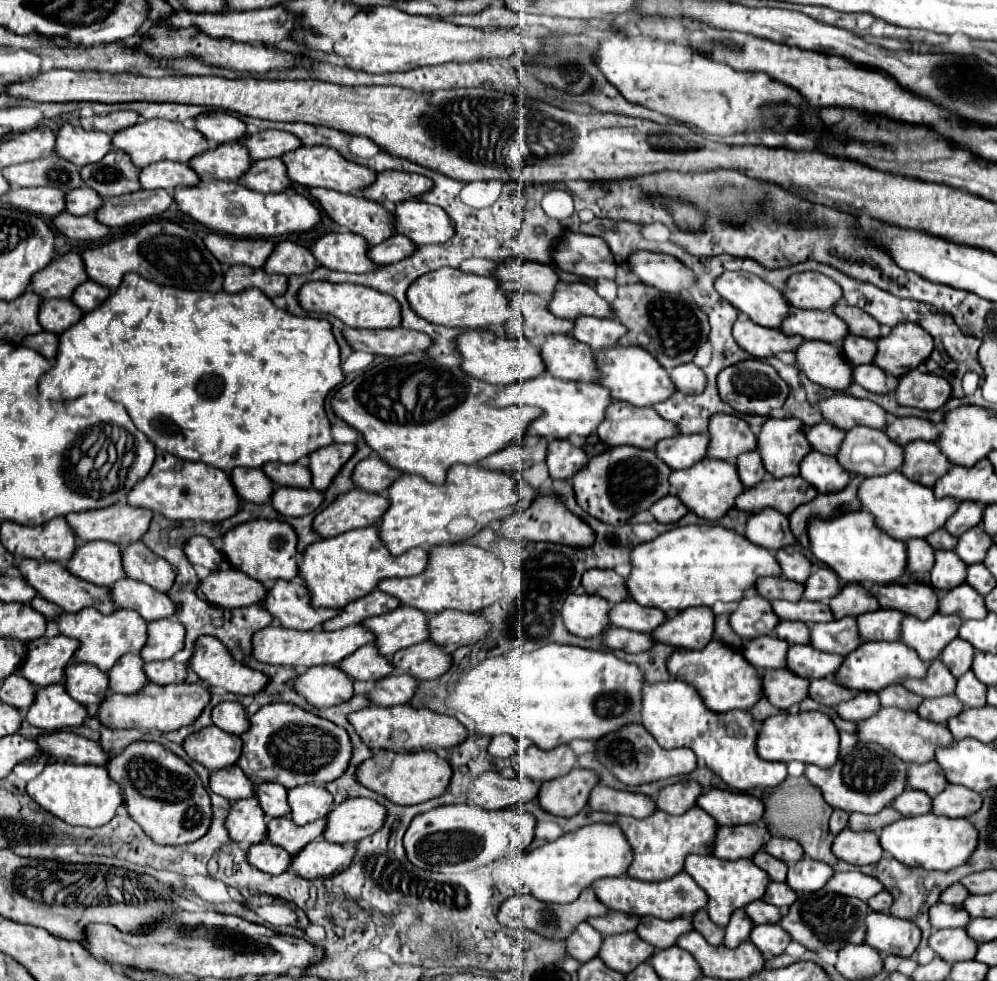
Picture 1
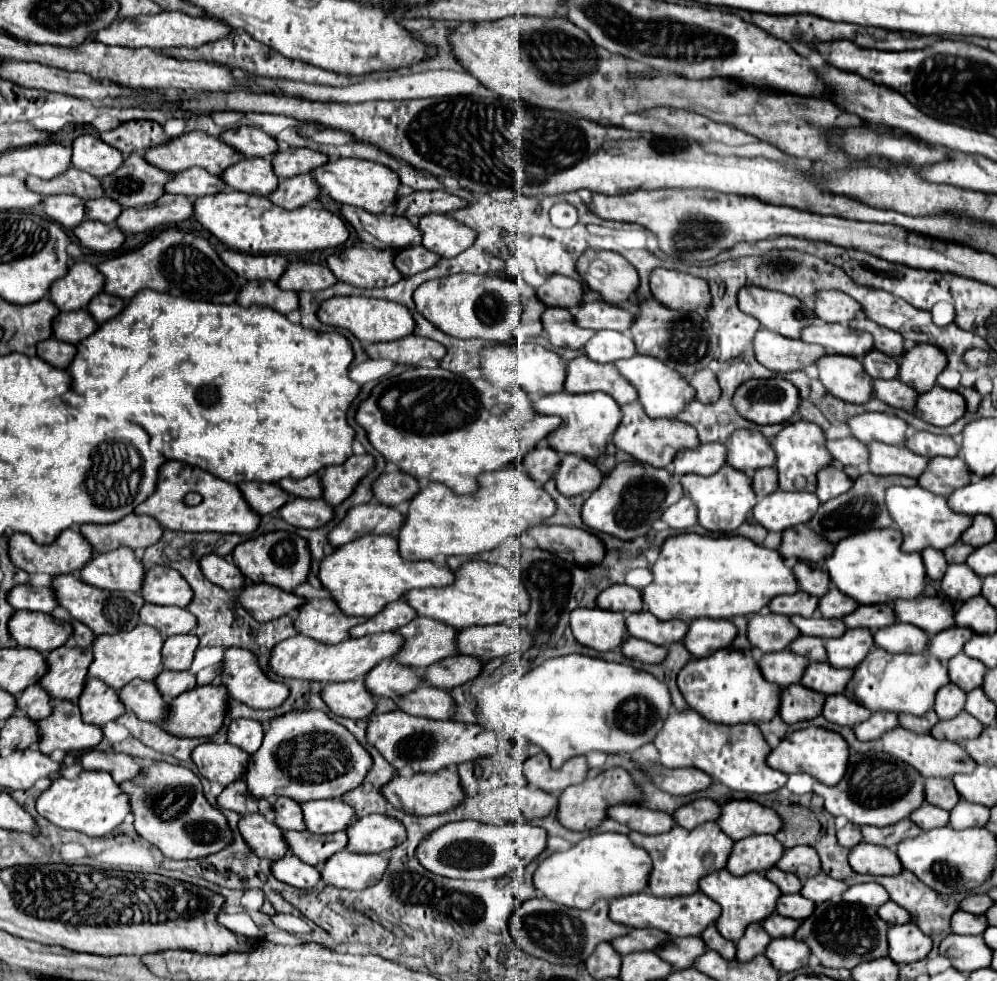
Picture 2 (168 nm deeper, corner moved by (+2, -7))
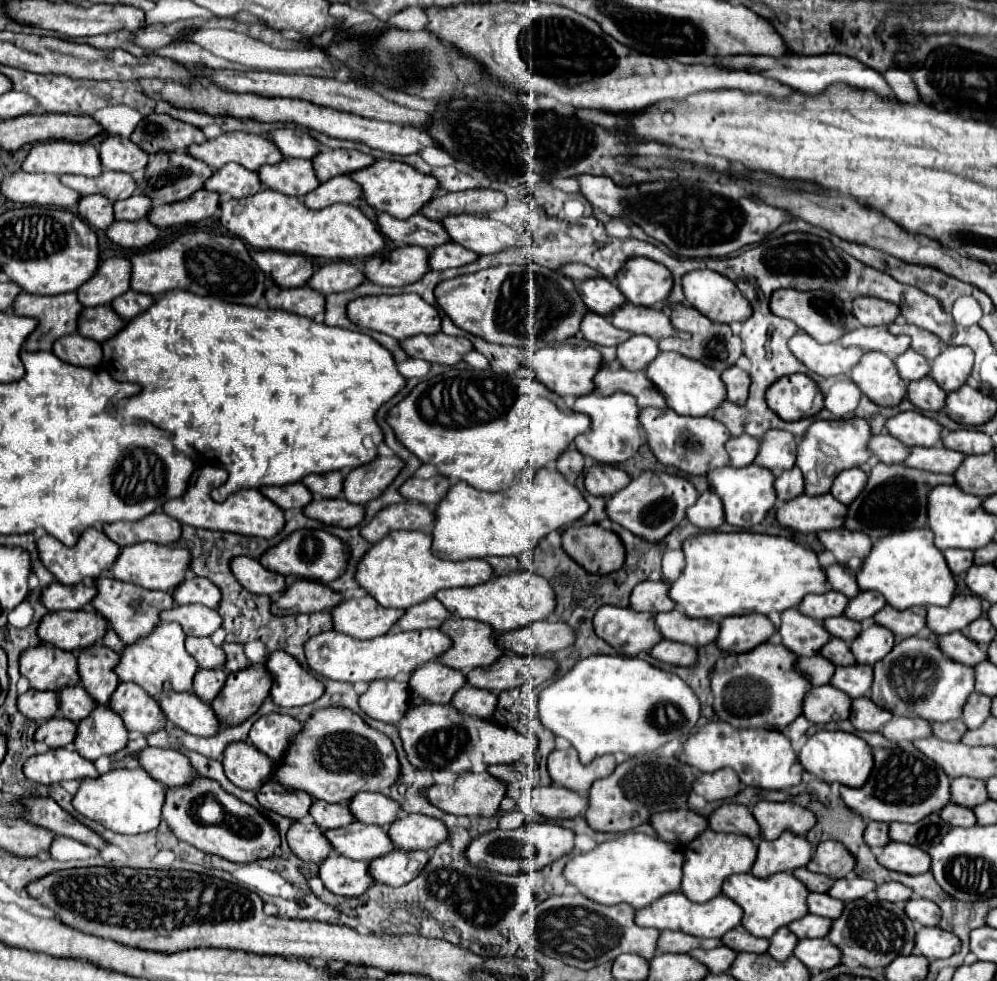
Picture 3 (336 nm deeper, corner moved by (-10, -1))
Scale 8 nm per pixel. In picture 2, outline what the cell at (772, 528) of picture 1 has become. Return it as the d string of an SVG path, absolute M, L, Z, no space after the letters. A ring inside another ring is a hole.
M797 525L789 531L783 531L783 543L779 553L785 559L793 557L819 563L825 559L825 555L829 555L829 551L833 551L833 545L825 543L821 535L813 535L813 531L809 531L809 525Z

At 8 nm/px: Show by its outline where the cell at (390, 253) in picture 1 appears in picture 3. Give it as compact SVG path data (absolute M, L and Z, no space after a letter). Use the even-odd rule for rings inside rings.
M449 241L429 251L429 269L449 269L449 267L461 267L469 261L475 261L479 255Z

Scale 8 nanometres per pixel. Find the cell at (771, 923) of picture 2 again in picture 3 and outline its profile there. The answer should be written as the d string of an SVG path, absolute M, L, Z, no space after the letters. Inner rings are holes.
M805 915L793 923L789 923L789 931L793 931L799 939L805 937L825 937L825 933L829 931L831 921L827 917L817 917L817 915Z

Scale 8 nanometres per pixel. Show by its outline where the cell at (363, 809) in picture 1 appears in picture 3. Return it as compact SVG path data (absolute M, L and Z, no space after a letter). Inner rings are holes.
M407 813L397 817L387 829L387 835L393 845L403 851L429 849L447 837L445 825L441 821L419 813Z

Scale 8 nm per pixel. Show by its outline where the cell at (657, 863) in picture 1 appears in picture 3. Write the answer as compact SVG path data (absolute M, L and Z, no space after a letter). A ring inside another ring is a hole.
M705 829L701 835L697 835L693 841L689 841L687 847L683 847L683 879L681 879L681 891L697 903L705 903L713 899L713 895L721 893L721 883L733 873L745 873L749 871L749 865L753 865L753 857L757 857L757 845L751 841L751 837L741 833L723 833L723 831L711 831Z

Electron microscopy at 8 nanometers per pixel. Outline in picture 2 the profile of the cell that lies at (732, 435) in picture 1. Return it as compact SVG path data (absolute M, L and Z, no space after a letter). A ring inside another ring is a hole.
M757 429L733 431L727 445L727 463L747 475L761 467L773 467L775 455L769 441Z

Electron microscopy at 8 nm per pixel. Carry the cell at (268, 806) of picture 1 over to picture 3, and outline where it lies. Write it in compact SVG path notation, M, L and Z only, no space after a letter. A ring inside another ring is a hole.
M313 801L309 807L309 815L321 829L337 829L355 821L351 813L347 813L345 805L329 805L325 801Z

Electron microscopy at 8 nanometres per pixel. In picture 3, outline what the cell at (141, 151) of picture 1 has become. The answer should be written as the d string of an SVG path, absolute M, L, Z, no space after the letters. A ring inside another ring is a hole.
M229 131L215 139L207 139L201 145L191 145L187 153L207 163L211 169L219 169L233 161L249 171L257 171L265 163L279 163L283 159L279 149L267 141L265 135L251 135L243 131Z

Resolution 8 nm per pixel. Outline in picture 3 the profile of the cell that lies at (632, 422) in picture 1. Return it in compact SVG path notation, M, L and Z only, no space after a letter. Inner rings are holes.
M647 407L639 413L641 427L647 437L647 445L653 455L669 467L677 467L685 473L703 475L709 469L717 469L727 465L725 457L725 441L729 439L729 431L719 421L713 421L709 415L705 417L683 417L673 413L671 409L655 409Z

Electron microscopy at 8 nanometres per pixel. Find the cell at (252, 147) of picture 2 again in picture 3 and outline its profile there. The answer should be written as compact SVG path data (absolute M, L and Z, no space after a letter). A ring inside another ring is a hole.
M277 127L267 133L267 139L281 149L283 157L301 157L309 159L313 153L317 153L317 141L305 131L297 127Z

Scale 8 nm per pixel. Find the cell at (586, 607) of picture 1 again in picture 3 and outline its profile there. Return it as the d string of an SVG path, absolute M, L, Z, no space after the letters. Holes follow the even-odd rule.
M603 605L593 617L593 629L597 637L607 641L617 653L637 655L639 651L649 651L657 641L661 641L653 617L653 613L639 613L631 607ZM611 623L617 625L613 633L609 631Z

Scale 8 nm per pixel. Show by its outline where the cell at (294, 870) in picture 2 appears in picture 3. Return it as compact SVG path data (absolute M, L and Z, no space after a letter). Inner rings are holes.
M329 853L329 857L319 863L319 877L329 891L343 897L361 895L373 883L367 873L367 863L341 857L337 853Z

